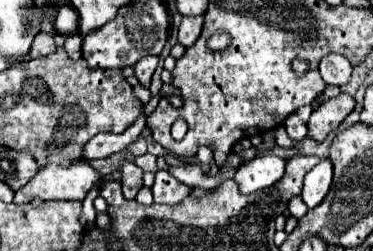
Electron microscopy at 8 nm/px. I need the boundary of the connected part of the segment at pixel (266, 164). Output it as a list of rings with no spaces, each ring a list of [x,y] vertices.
[[[265,154],[265,156],[255,156],[249,162],[243,162],[235,174],[235,180],[241,192],[249,194],[273,186],[283,178],[283,174],[285,174],[285,158]]]

